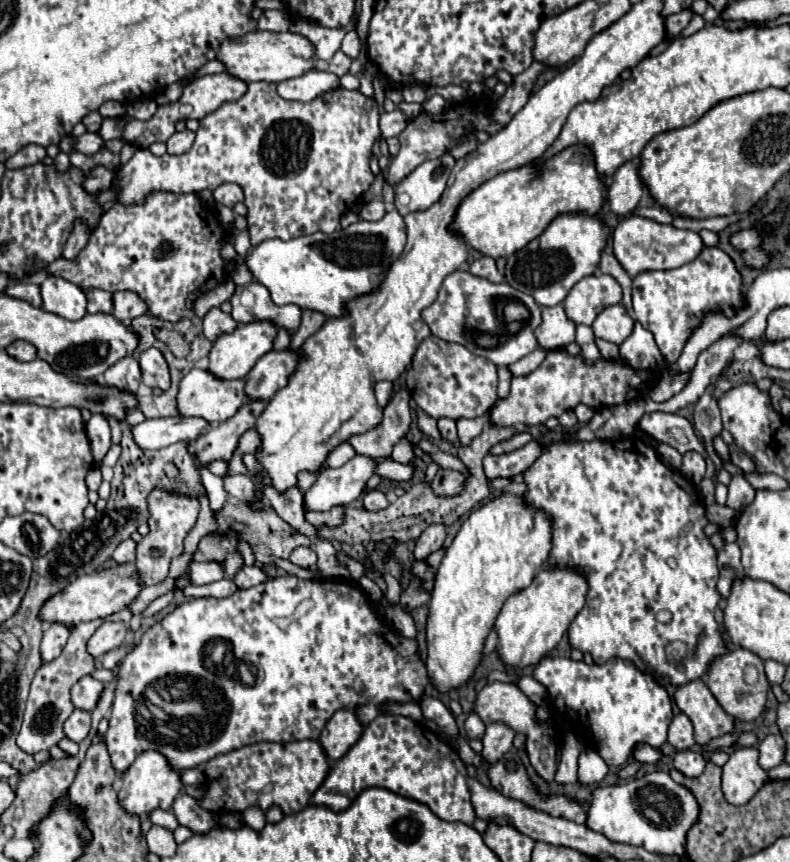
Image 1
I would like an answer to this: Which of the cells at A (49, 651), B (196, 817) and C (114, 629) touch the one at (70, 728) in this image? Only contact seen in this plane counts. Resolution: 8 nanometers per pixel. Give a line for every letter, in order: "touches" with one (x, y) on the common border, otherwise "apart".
A: apart
B: apart
C: apart

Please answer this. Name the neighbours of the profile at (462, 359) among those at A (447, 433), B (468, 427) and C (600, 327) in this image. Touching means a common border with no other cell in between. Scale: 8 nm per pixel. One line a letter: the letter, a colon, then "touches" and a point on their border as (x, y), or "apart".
A: touches (448, 417)
B: touches (474, 417)
C: apart

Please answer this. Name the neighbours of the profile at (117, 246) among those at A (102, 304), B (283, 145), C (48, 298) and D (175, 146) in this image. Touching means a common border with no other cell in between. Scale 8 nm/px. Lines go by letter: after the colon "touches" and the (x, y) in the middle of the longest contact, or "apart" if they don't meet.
A: touches (98, 288)
B: touches (152, 191)
C: touches (65, 279)
D: apart

